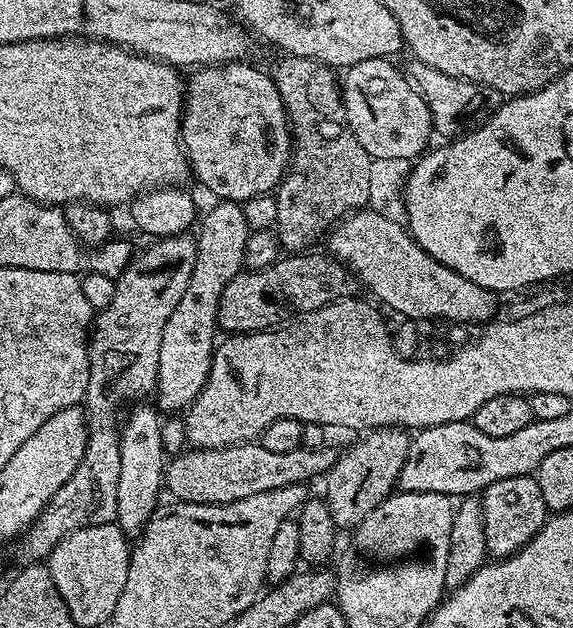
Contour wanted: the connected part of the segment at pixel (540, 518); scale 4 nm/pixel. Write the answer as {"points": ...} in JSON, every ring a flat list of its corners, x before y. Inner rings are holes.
{"points":[[528,474,495,480,495,484,483,491,480,500,485,525,485,549,497,560,508,558,524,548,545,527,551,514,536,477]]}

